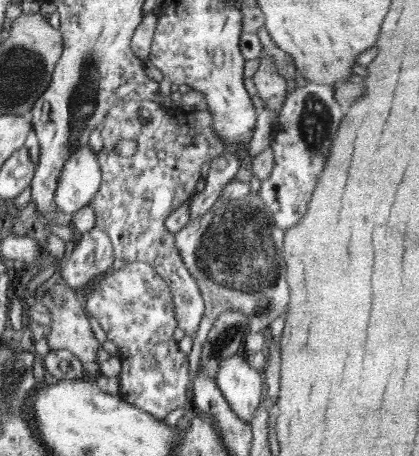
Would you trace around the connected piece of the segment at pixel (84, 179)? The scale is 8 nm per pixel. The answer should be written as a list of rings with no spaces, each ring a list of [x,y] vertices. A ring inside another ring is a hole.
[[[89,145],[80,146],[64,164],[54,190],[54,200],[64,220],[91,204],[100,182],[102,173],[96,154]]]

